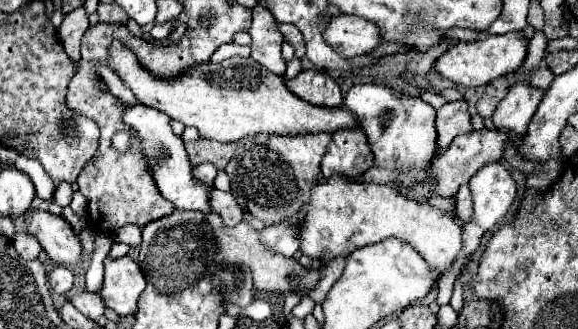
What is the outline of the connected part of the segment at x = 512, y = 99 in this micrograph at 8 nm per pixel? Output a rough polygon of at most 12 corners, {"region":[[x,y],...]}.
{"region":[[529,82],[509,86],[495,126],[525,134],[543,94]]}

